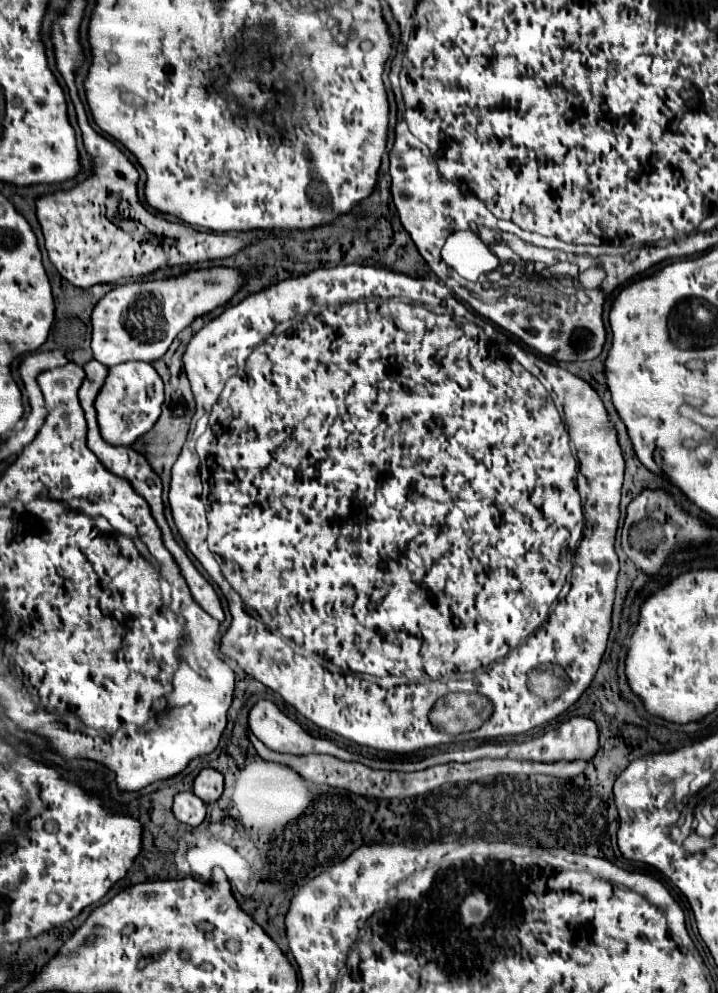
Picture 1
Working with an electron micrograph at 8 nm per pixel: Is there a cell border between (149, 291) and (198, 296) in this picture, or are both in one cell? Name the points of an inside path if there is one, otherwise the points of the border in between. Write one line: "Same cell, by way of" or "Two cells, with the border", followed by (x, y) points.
Same cell, by way of (202, 290), (199, 296)

